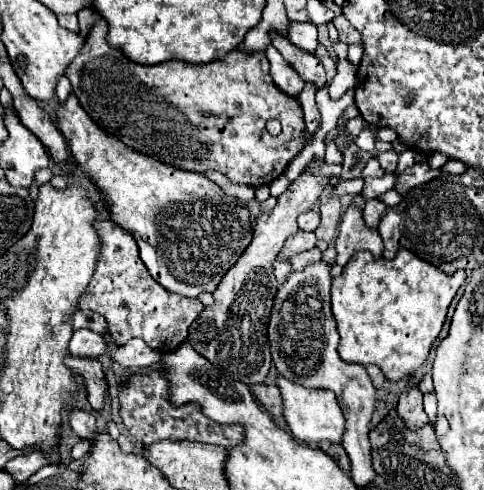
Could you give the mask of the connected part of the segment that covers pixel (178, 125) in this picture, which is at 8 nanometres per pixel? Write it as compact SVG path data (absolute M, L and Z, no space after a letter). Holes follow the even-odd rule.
M96 21L94 29L86 35L82 51L72 59L72 65L68 65L66 77L70 79L74 95L78 97L84 111L92 117L92 121L110 135L122 139L132 149L184 171L204 173L208 169L214 169L226 175L232 183L252 187L270 185L302 151L304 119L300 101L284 95L272 83L272 77L268 73L268 59L264 53L246 55L244 51L230 51L224 59L206 65L168 61L144 67L124 57L120 49L110 47L106 33L106 21ZM268 119L278 119L282 123L280 135L268 135Z

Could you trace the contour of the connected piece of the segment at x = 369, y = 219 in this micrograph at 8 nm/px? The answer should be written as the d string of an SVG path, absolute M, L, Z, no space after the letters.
M378 199L368 201L366 207L364 207L364 221L366 221L366 225L372 227L372 229L376 229L378 223L380 223L380 217L384 213L386 213L386 205L384 203L380 203Z

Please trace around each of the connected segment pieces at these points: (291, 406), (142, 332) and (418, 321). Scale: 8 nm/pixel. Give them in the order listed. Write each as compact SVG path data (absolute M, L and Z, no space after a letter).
M276 377L276 385L280 389L280 395L284 397L284 419L290 427L290 433L296 441L300 443L320 443L320 441L330 441L330 443L340 443L342 433L344 433L344 415L342 409L334 397L332 391L328 389L308 389L304 385L296 385L294 381L288 381L286 377Z
M94 221L100 237L100 261L84 295L80 295L78 309L100 313L108 323L108 333L116 345L124 345L132 337L140 337L154 351L168 353L176 349L188 335L190 323L200 315L204 305L198 299L188 299L178 293L168 293L158 285L144 267L138 245L130 233L116 227L112 221Z
M400 248L394 259L374 259L372 253L358 251L346 263L344 271L332 281L332 313L336 317L340 333L338 345L340 357L348 363L378 365L386 379L390 381L400 381L408 377L410 371L414 371L426 361L434 339L442 331L448 305L466 278L465 271L446 275L444 271L418 259L414 253L405 248Z

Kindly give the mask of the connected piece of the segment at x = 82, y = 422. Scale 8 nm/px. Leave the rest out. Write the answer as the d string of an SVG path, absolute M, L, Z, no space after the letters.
M72 409L70 415L70 427L72 431L78 435L78 437L94 437L96 433L96 421L94 421L94 415L88 413L88 411L82 411L82 409Z

